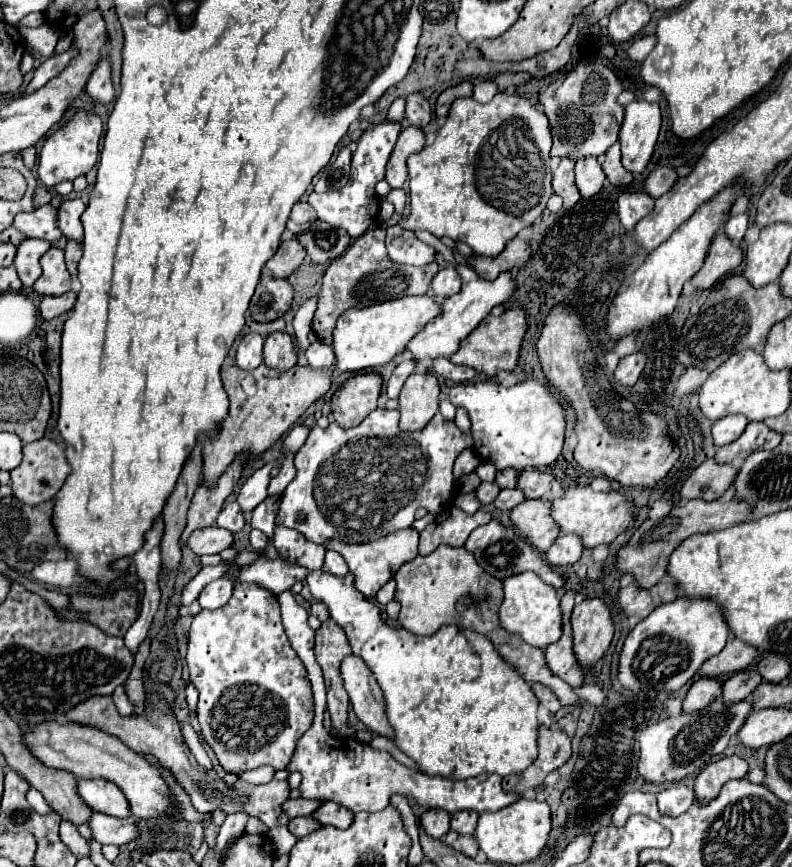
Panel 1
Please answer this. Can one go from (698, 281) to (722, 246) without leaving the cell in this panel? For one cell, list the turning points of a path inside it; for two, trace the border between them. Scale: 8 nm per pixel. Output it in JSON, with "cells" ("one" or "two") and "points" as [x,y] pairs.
{"cells":"one","points":[[712,256]]}

